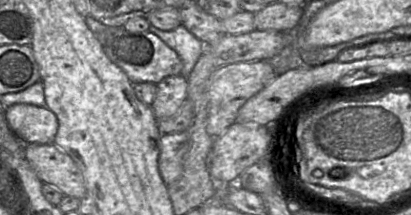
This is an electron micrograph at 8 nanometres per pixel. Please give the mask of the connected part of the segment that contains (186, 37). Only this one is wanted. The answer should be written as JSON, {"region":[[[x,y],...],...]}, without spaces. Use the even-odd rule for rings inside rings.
{"region":[[[183,24],[169,31],[160,30],[151,25],[149,31],[156,34],[170,48],[176,51],[183,63],[181,75],[187,78],[200,55],[206,49],[204,43]]]}

